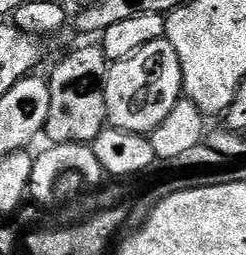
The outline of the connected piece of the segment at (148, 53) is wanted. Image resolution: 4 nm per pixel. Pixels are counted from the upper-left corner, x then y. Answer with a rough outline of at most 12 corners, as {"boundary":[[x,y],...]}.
{"boundary":[[167,37],[109,65],[107,125],[151,135],[174,112],[182,64]]}

